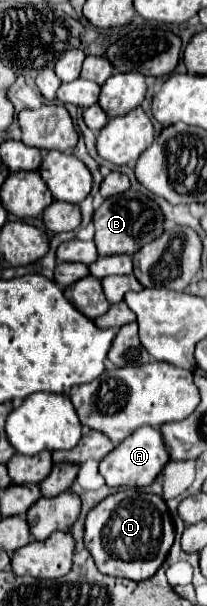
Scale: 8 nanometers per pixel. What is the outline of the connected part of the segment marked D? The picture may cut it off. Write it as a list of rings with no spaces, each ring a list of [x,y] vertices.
[[[125,489],[105,497],[85,521],[85,547],[101,573],[133,581],[149,579],[163,565],[175,539],[175,525],[163,497],[139,489]]]

